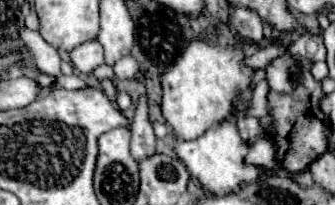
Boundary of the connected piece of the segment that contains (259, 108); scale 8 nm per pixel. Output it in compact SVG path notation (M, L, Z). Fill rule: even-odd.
M266 80L258 83L252 93L251 105L248 112L250 116L260 119L270 113L270 106L267 99L268 91L269 87Z

